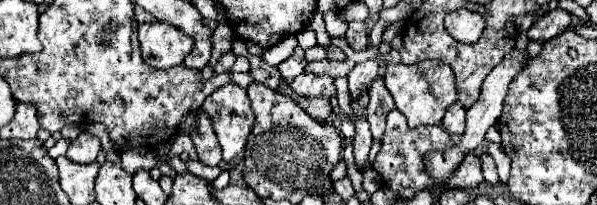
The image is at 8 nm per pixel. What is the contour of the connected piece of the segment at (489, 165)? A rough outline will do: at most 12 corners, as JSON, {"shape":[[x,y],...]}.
{"shape":[[487,152],[479,154],[485,180],[497,184],[495,160]]}

